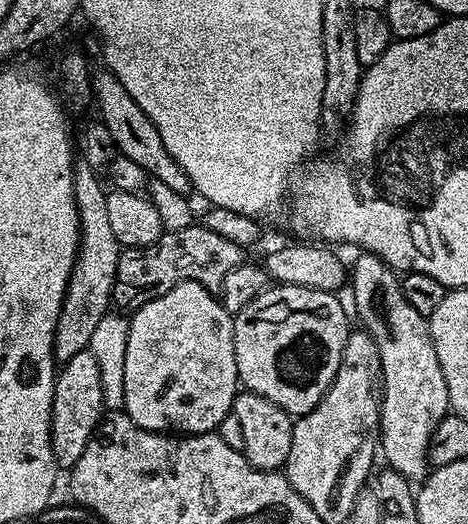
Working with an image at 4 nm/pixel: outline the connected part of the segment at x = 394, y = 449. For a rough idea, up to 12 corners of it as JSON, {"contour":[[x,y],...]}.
{"contour":[[363,251],[356,317],[380,356],[387,468],[430,472],[450,413],[428,318],[400,277]]}

